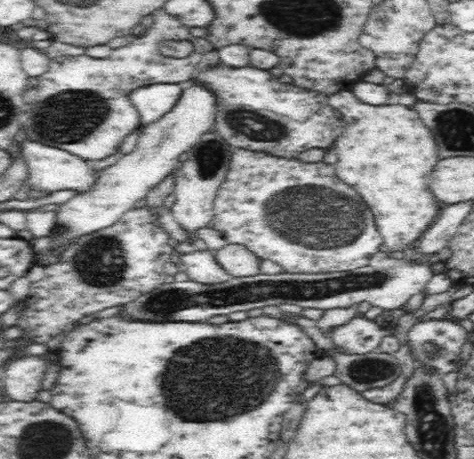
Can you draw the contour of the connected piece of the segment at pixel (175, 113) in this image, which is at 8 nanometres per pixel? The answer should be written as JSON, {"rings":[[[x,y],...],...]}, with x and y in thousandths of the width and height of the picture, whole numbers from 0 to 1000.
{"rings":[[[407,172],[407,187],[382,196],[369,231],[346,255],[314,268],[295,288],[283,327],[259,336],[243,357],[207,370],[209,388],[184,418],[160,423],[118,458],[118,488],[143,492],[127,527],[148,529],[158,519],[238,492],[285,442],[302,436],[319,412],[327,412],[378,362],[378,340],[403,327],[432,290],[447,283],[460,242],[454,198],[424,172]]]}

